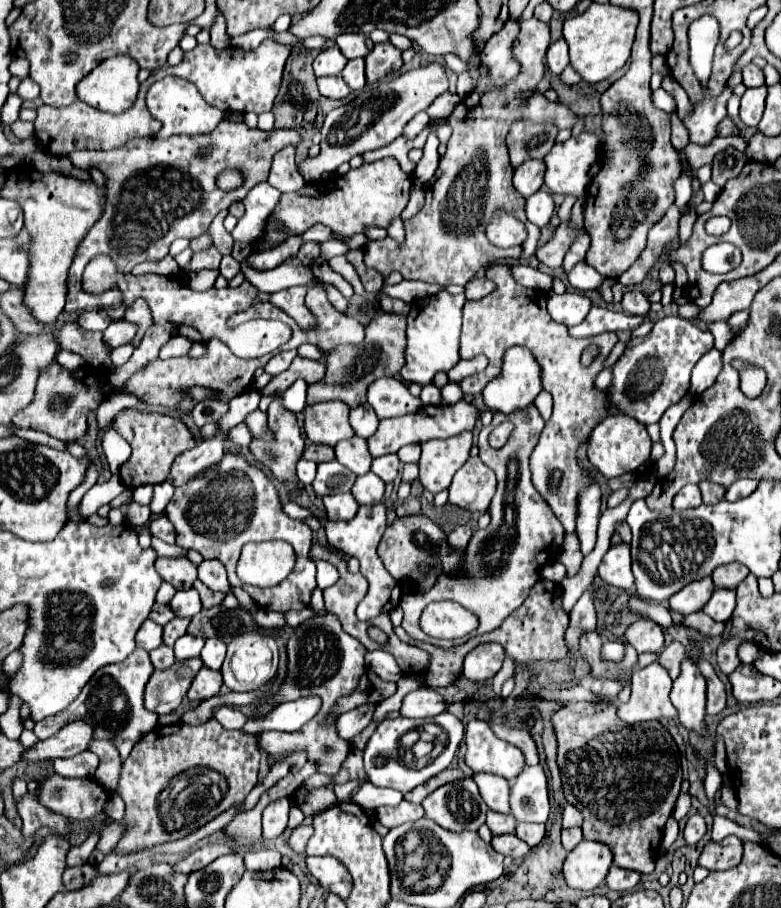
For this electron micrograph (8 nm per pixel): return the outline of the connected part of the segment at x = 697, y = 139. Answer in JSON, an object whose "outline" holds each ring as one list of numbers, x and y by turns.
{"outline":[[726,86,720,96,708,96,700,104,692,104,692,112,684,118,684,126,690,134,690,142,706,146,718,136,718,124,726,118,726,102,732,96,732,88]]}

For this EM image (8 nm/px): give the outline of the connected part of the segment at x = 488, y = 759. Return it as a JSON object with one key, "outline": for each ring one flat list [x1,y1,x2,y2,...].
{"outline":[[484,720,468,722,464,742,468,746,464,754,464,762,474,774,490,772,506,780,512,780,526,766,524,754,516,746,496,738,488,722]]}

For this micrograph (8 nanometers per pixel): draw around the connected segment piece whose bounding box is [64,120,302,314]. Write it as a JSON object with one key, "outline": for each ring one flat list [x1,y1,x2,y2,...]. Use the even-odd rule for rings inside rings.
{"outline":[[222,120,212,132,200,136,170,136,164,140,132,138,124,148,110,152,72,152,70,160,74,166,88,172,98,168,106,176,106,206,100,220,78,244,68,274,64,310,80,314,84,310,122,302,118,288,110,288,102,294,90,294,82,288,82,272,94,256,110,256,120,274,130,274,140,262,162,260,176,238,196,238,206,234,210,222,220,210,228,210,234,202,242,202,256,184,268,180,274,154,288,144,298,146,300,142,302,136,294,128,272,128,270,132,262,132,258,128,248,128,244,122],[200,148,212,150,206,156,200,156],[228,166,240,168,246,176,244,186,236,192,222,192,216,186,216,176]]}

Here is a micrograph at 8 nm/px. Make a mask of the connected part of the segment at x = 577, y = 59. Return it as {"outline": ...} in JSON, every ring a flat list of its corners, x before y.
{"outline":[[592,2,584,14,570,16,564,22,564,40,570,46,570,64,586,82,600,82,618,72,630,58,638,26,638,12,614,4]]}

